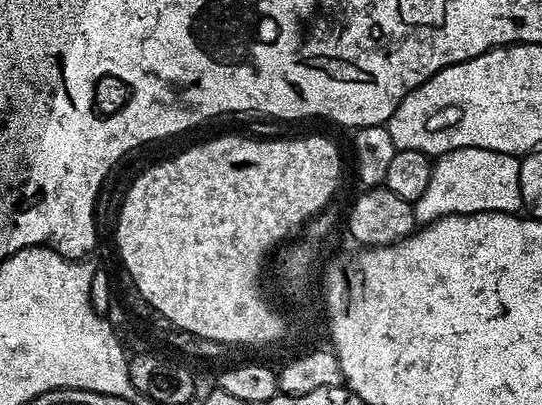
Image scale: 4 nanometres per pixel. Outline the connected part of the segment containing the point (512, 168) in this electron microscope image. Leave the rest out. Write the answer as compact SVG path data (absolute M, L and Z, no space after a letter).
M454 149L433 162L426 193L414 204L416 222L427 225L447 215L473 215L487 211L521 210L520 159L494 149Z

